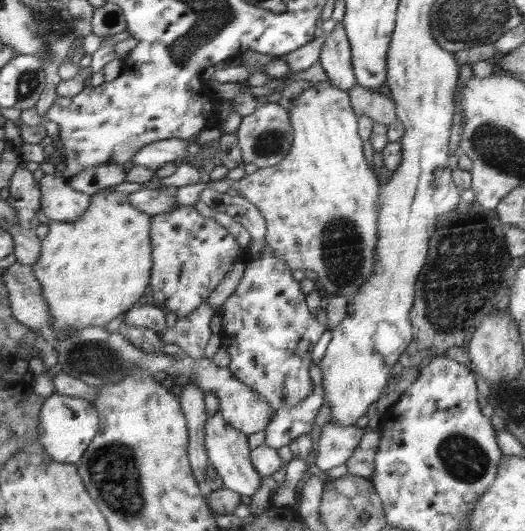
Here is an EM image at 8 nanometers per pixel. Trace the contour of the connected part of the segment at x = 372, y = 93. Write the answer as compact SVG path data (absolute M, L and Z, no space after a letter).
M356 84L348 93L356 115L368 116L373 122L384 125L390 125L397 119L395 101L378 91Z

